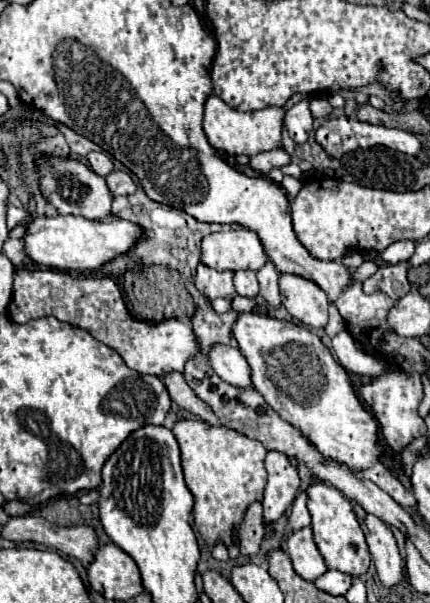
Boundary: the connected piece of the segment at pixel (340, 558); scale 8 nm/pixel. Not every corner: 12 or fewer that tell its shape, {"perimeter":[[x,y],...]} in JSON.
{"perimeter":[[311,483],[307,509],[327,567],[353,577],[371,565],[351,501]]}

